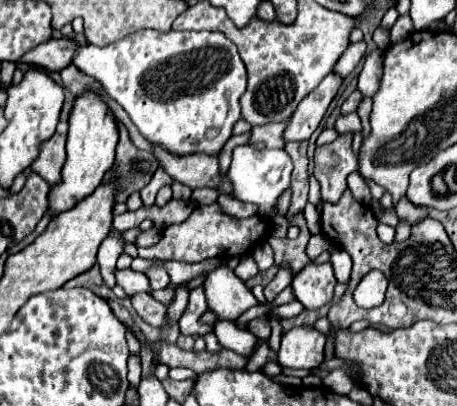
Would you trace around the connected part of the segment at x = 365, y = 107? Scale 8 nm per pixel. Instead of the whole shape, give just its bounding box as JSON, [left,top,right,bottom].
[357,97,372,137]

